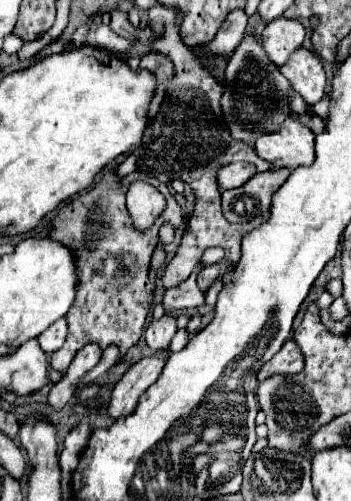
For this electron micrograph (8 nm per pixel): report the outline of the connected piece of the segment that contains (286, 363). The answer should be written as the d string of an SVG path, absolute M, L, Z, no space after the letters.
M287 340L279 354L275 354L269 362L263 364L257 378L259 382L275 376L275 374L299 374L303 370L303 354L299 348L295 348L293 340Z

